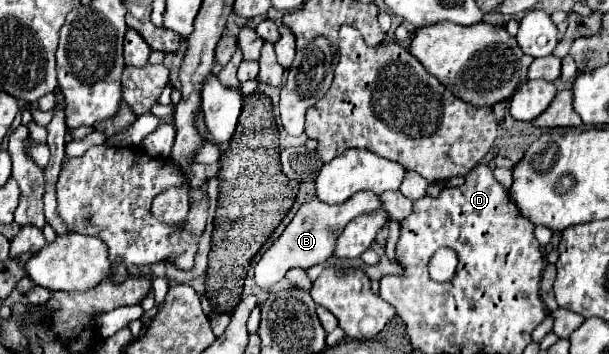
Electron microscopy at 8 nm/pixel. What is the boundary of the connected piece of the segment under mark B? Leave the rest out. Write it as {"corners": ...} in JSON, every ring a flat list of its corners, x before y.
{"corners":[[358,192,342,204,324,204,318,198,306,200,300,206,300,210,296,212,294,220,284,230,284,234,270,246,270,250,256,264,256,284,260,288,270,288,280,278,284,278,284,274,294,266,300,266,300,268,308,270,314,264,324,262,326,258,332,256,336,238,346,228,346,224,350,220,354,220,356,216,362,216,362,214,378,212,378,210,384,210,384,206,382,206,380,196,376,196,374,192]]}

